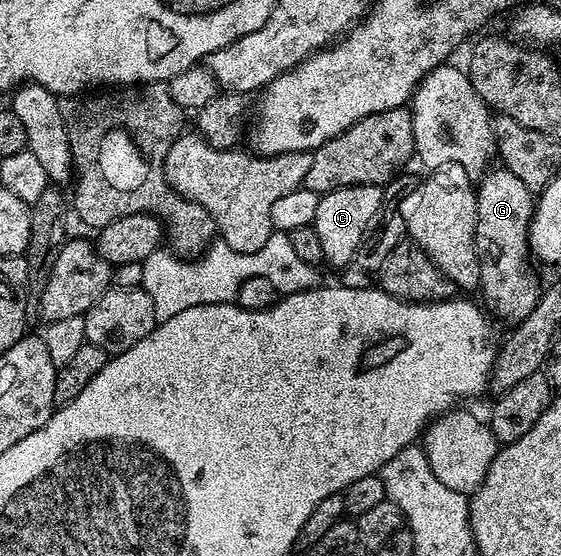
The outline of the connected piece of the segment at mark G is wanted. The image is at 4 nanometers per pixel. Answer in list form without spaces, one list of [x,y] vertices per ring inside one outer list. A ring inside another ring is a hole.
[[[502,166],[495,167],[483,173],[475,190],[478,291],[483,292],[482,303],[492,317],[500,316],[508,320],[508,325],[514,326],[524,320],[533,306],[537,306],[541,295],[541,283],[531,273],[532,261],[529,259],[531,220],[535,216],[536,197],[525,186],[525,182],[517,178],[517,174]]]

